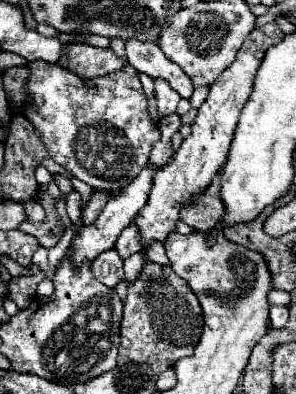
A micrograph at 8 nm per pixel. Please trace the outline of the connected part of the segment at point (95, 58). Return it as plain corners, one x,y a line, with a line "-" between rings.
88,44
64,46
60,66
70,68
70,72
82,78
98,78
112,74
116,68
122,68
122,60
114,54
112,48
94,48

